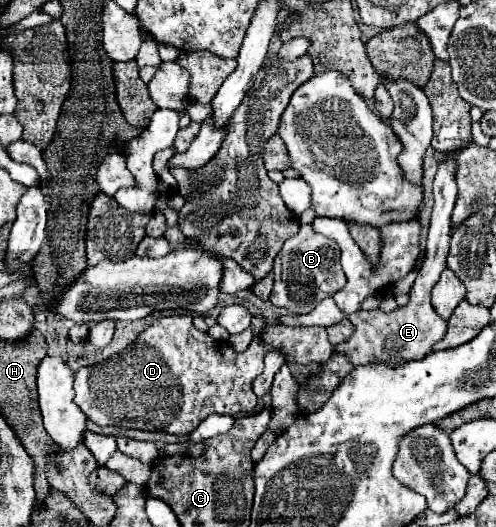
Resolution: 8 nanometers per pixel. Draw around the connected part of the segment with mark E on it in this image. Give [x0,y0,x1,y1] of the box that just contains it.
[334,151,462,367]

